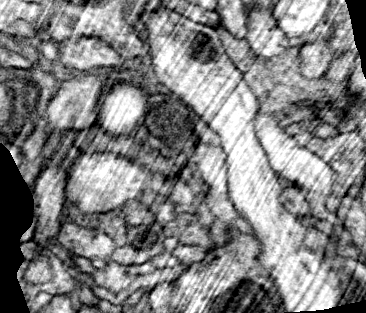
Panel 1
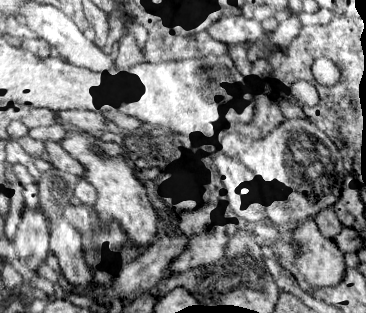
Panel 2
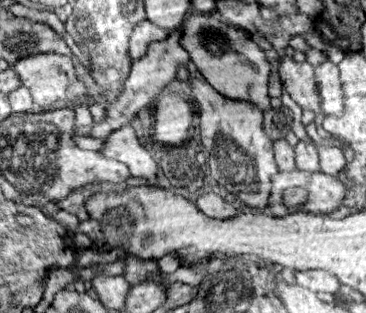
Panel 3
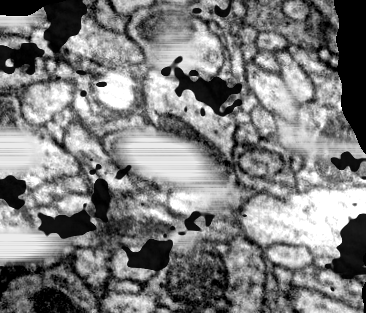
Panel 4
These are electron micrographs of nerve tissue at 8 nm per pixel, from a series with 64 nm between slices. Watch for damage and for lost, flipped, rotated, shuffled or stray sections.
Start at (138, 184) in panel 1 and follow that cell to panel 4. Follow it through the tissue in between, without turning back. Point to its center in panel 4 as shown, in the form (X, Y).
(196, 133)

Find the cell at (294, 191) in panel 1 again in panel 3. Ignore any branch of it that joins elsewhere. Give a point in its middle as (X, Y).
(315, 281)

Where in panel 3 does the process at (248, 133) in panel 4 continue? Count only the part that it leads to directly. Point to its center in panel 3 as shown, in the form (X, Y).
(283, 152)

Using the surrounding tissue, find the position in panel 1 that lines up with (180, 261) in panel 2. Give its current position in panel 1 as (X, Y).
(51, 146)

